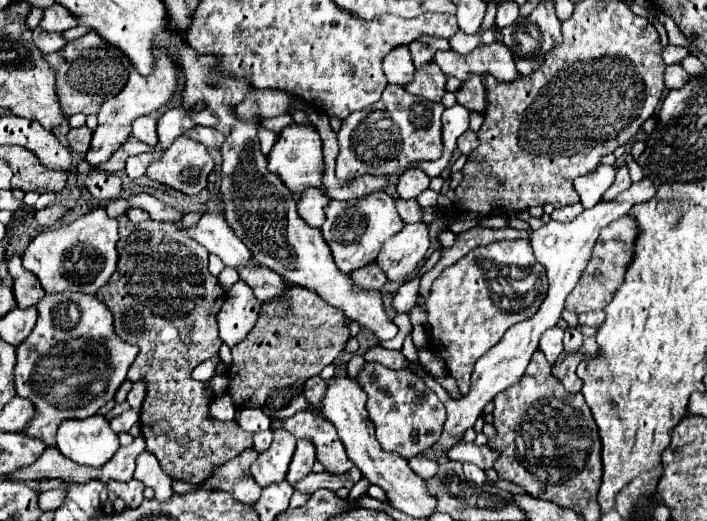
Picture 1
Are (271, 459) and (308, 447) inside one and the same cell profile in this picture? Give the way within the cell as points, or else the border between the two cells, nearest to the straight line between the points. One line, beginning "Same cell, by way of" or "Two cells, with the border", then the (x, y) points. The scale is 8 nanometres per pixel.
Two cells, with the border (286, 479), (286, 474), (288, 473), (289, 465), (292, 461), (296, 449), (297, 439)

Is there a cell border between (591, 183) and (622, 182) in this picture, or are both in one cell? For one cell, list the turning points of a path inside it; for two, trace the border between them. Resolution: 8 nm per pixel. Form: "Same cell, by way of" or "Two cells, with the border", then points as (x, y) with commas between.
Two cells, with the border (603, 199), (604, 194), (612, 187), (612, 184), (614, 183), (616, 169)

